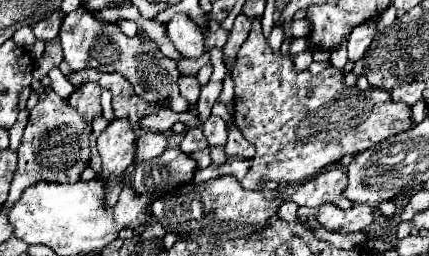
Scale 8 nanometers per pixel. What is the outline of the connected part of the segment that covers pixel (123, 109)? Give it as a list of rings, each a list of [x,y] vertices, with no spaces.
[[[90,68],[79,74],[73,72],[73,76],[69,76],[69,80],[75,86],[81,86],[91,80],[91,82],[99,82],[99,86],[103,86],[103,88],[109,88],[113,92],[117,118],[129,118],[131,124],[135,124],[145,114],[153,114],[153,108],[149,108],[149,104],[145,104],[145,100],[133,92],[133,86],[129,84],[129,80],[125,76],[121,76],[119,72],[109,74],[109,72]]]

